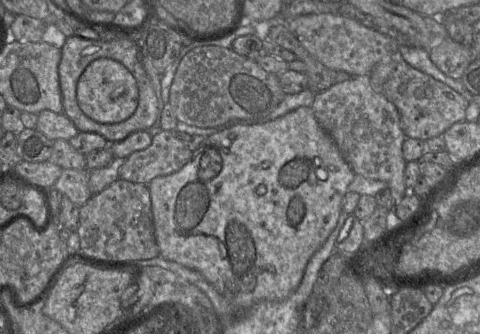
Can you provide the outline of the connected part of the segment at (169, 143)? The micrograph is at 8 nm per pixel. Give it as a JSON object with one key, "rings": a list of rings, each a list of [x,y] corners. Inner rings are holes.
{"rings":[[[161,130],[153,135],[152,143],[146,149],[136,151],[128,156],[119,170],[119,178],[140,184],[147,184],[158,176],[169,175],[179,171],[193,157],[193,151],[170,130]]]}

